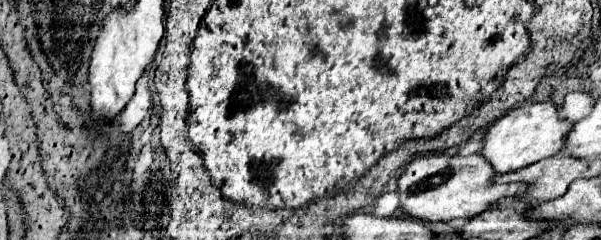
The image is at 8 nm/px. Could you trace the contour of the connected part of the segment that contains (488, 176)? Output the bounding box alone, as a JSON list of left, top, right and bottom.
[398,154,526,222]

